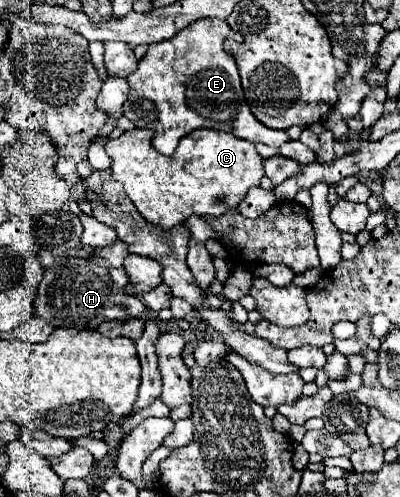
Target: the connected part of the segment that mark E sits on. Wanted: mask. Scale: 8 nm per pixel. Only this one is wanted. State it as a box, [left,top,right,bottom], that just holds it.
[124,19,290,155]

